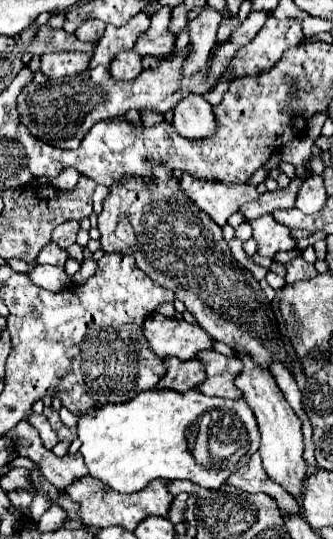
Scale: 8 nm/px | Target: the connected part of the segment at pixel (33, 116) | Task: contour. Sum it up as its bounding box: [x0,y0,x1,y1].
[18,43,222,149]

